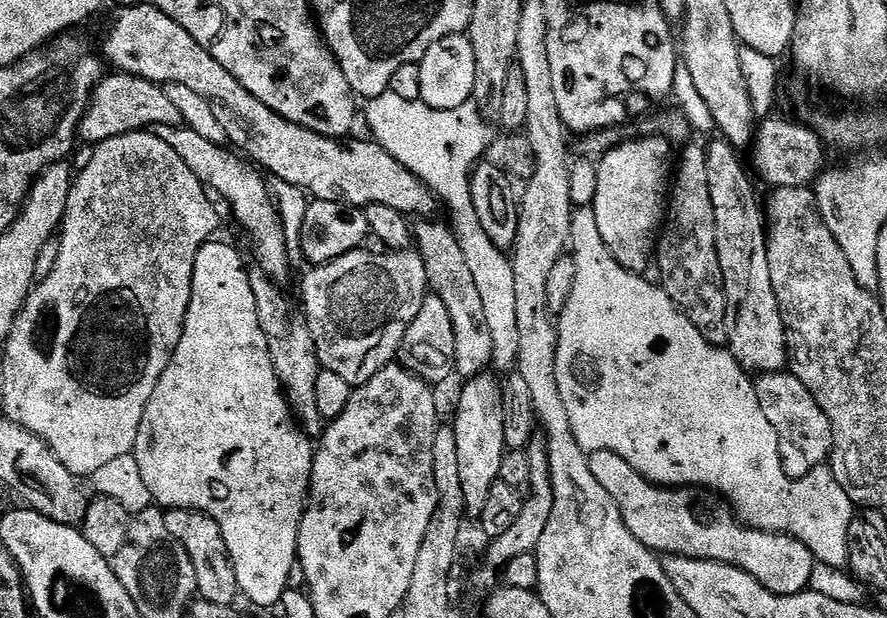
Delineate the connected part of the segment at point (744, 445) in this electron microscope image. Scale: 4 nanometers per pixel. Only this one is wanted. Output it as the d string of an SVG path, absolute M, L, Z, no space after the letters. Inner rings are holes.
M591 206L577 211L572 218L572 235L570 237L570 252L576 261L576 277L574 278L573 290L569 301L558 315L556 324L556 381L558 382L558 394L562 394L562 402L566 402L566 414L570 414L570 426L574 430L574 438L578 446L586 453L613 452L618 454L642 478L646 478L651 484L658 484L662 488L702 488L715 494L721 501L727 502L732 511L749 528L757 528L763 532L781 532L787 536L798 538L806 550L815 560L826 566L840 569L848 568L848 535L850 534L850 522L854 515L852 500L838 486L831 467L816 466L805 474L801 480L791 480L784 473L784 464L780 461L782 445L774 426L762 414L762 406L758 406L758 394L753 377L745 372L742 365L733 358L727 347L711 344L703 334L686 318L686 314L665 294L659 283L652 284L643 275L626 270L610 254L610 250L602 242L598 234L598 222L594 218L594 210Z

